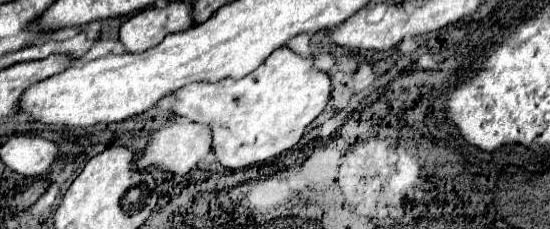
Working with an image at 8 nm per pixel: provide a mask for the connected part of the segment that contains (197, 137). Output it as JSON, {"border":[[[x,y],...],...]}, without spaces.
{"border":[[[173,123],[173,125],[163,125],[161,129],[153,131],[149,135],[149,141],[145,145],[145,149],[139,153],[135,167],[139,171],[147,171],[151,167],[157,167],[161,171],[169,171],[175,175],[185,175],[191,169],[195,169],[195,165],[199,163],[199,159],[203,159],[205,155],[211,153],[211,131],[205,125],[199,123]]]}

